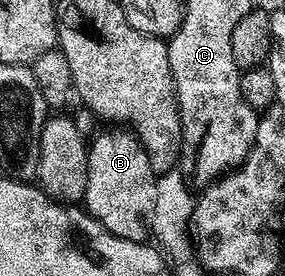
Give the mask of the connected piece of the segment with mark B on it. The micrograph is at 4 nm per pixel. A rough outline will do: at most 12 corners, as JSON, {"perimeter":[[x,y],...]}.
{"perimeter":[[136,132],[87,144],[83,201],[111,234],[148,241],[157,176]]}

